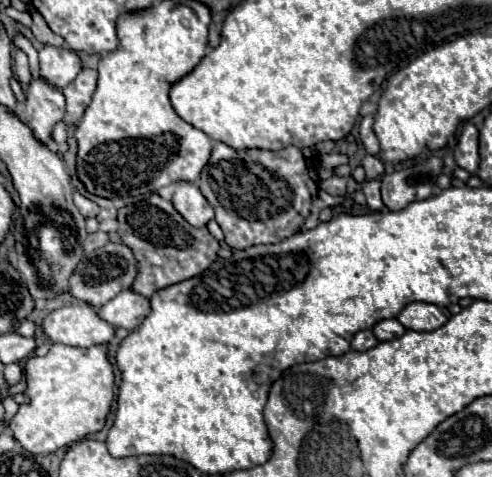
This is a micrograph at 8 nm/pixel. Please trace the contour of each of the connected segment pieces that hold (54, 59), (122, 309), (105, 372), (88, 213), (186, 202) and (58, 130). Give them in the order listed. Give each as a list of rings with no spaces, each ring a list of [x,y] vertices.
[[[47,45],[39,51],[39,67],[41,67],[39,71],[41,79],[45,79],[55,89],[63,89],[81,71],[81,61],[77,53],[65,47]]]
[[[133,289],[121,291],[115,299],[99,309],[99,317],[115,327],[125,329],[137,329],[143,323],[145,315],[149,315],[149,299],[137,295]]]
[[[53,343],[45,357],[31,357],[25,365],[25,379],[31,405],[19,405],[9,429],[23,449],[29,453],[53,453],[73,441],[103,429],[111,411],[115,375],[107,357],[107,343],[89,349]]]
[[[75,193],[73,199],[75,199],[75,205],[77,205],[77,209],[81,211],[81,215],[83,215],[85,219],[87,219],[87,217],[95,217],[95,215],[99,213],[99,207],[97,207],[93,201],[81,197],[81,193]]]
[[[177,183],[177,189],[175,189],[175,195],[173,195],[171,203],[183,215],[183,219],[193,227],[205,227],[215,217],[213,207],[201,195],[197,185]]]
[[[59,121],[59,123],[55,125],[55,129],[53,129],[53,139],[59,143],[61,153],[65,153],[65,151],[67,151],[67,125],[65,125],[63,121]]]

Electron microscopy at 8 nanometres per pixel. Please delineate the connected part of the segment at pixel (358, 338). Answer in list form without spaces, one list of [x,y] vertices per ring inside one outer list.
[[[365,329],[365,331],[359,331],[359,333],[353,337],[351,347],[353,347],[355,351],[367,351],[367,349],[375,347],[377,343],[379,343],[379,341],[377,341],[377,337],[373,335],[373,331],[371,331],[371,329]]]

